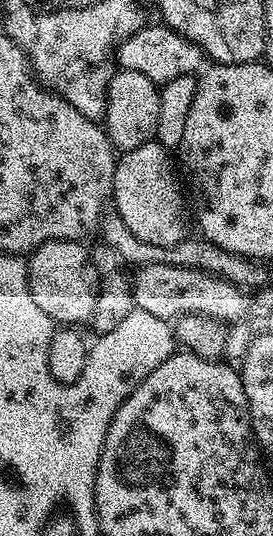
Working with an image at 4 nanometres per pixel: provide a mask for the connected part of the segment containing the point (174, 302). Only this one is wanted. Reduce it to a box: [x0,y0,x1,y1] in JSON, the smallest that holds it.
[134,263,250,323]

